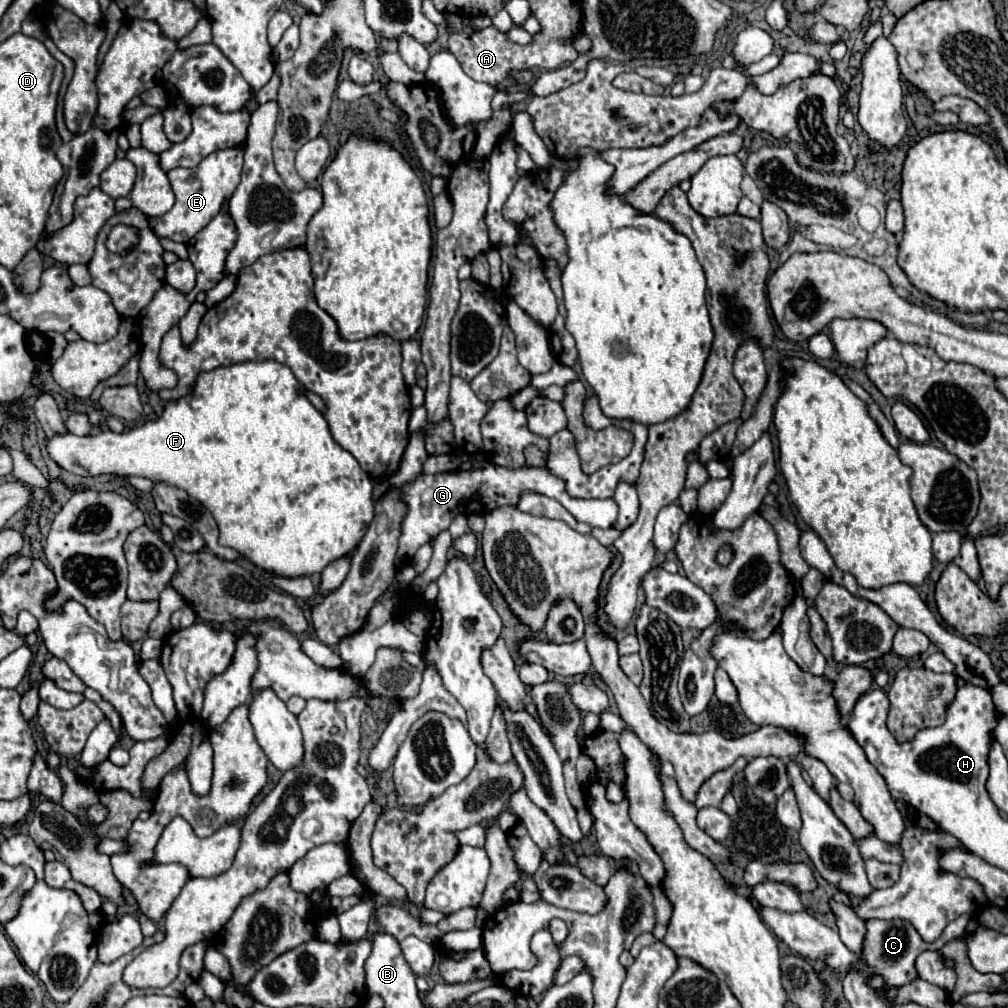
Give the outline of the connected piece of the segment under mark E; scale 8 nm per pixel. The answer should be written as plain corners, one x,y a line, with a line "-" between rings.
242,147
224,149
224,151
216,151
216,153
208,155
200,165
196,165
192,169
178,167
178,169
168,171
168,179
172,183
176,203
168,213
150,219
152,231
158,237
188,243
202,227
208,225
208,221
220,211
224,199
230,197
234,193
234,189
238,187
240,173
242,173
242,155
244,155

